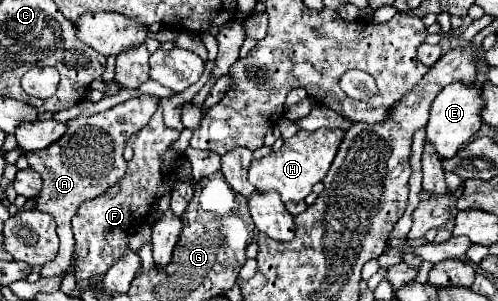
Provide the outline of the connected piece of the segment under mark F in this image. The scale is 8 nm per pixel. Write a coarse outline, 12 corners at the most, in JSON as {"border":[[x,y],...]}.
{"border":[[157,110],[127,140],[119,184],[73,218],[75,278],[103,276],[191,166],[161,172],[179,138]]}

